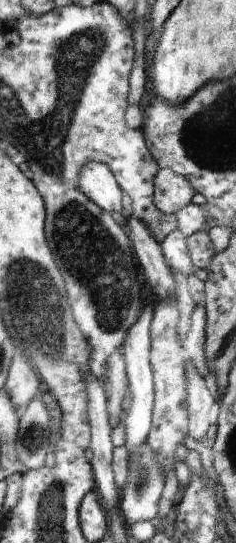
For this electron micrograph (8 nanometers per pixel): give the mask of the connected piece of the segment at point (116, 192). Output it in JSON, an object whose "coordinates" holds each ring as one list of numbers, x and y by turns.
{"coordinates":[[91,161,91,163,85,165,83,171,81,171,80,186,81,189,84,190,93,201,97,202,97,205,103,207,103,209,106,209,111,213,117,213,117,211,123,214,128,213,125,205,123,205,123,201,125,201,124,189,121,187,116,173,113,173,113,170,108,163]]}

